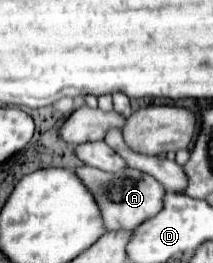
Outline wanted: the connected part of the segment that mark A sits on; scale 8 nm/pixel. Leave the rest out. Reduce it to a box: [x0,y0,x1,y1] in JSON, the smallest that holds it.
[73,165,165,231]

